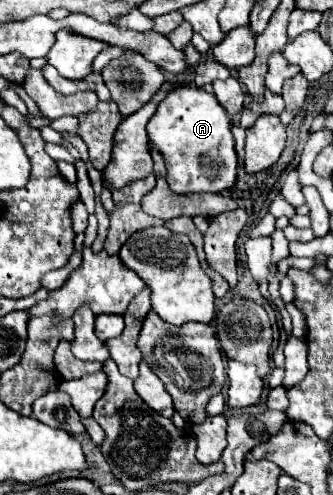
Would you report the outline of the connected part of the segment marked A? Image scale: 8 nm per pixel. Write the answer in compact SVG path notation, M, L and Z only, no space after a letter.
M193 84L173 88L151 116L147 134L165 158L167 182L173 192L223 192L235 184L237 154L227 112L219 106L217 98L203 88Z

